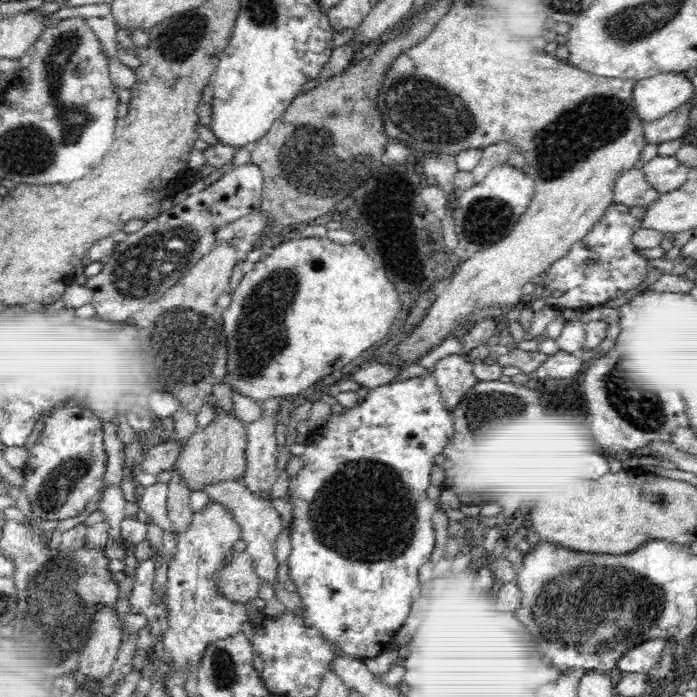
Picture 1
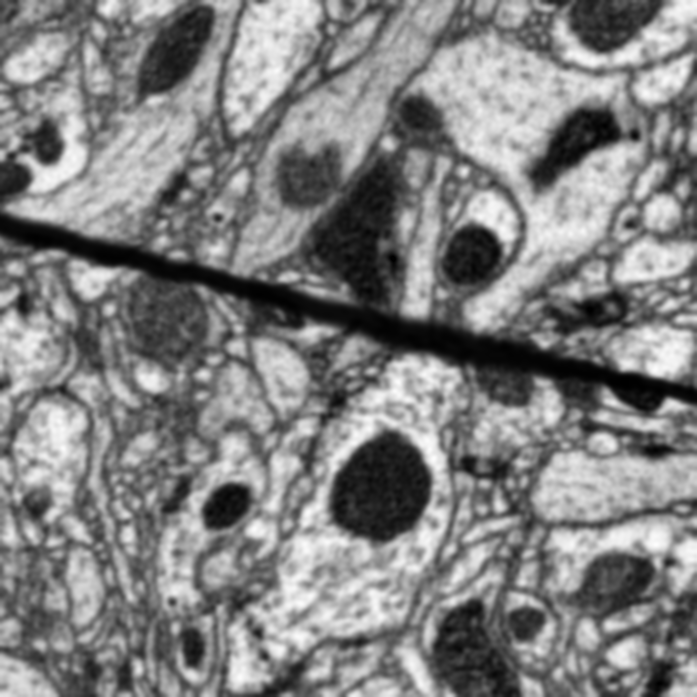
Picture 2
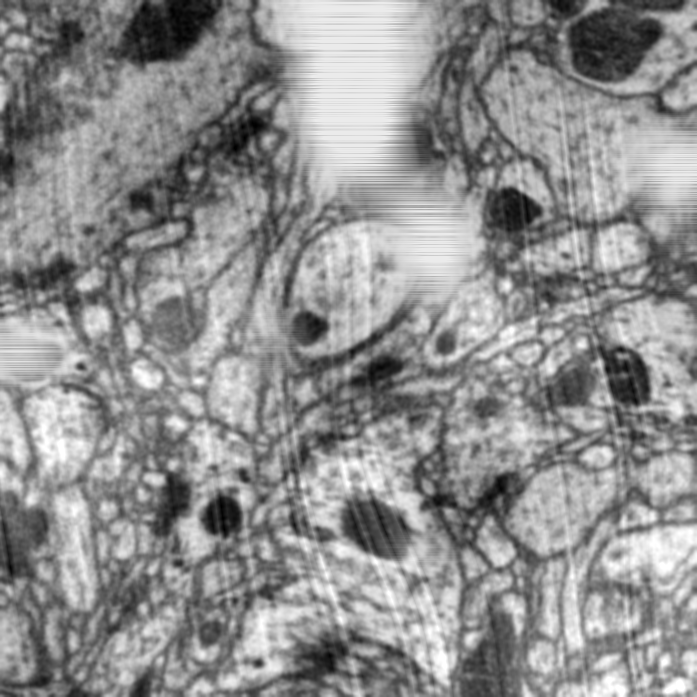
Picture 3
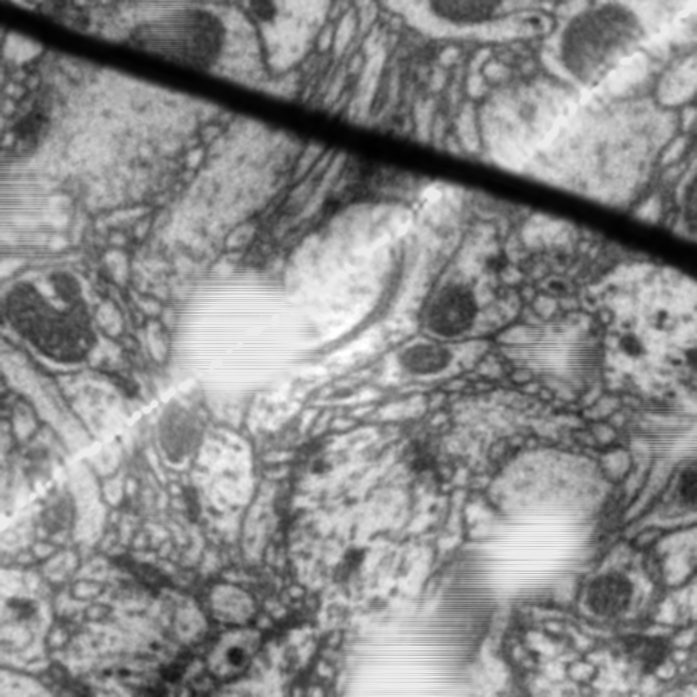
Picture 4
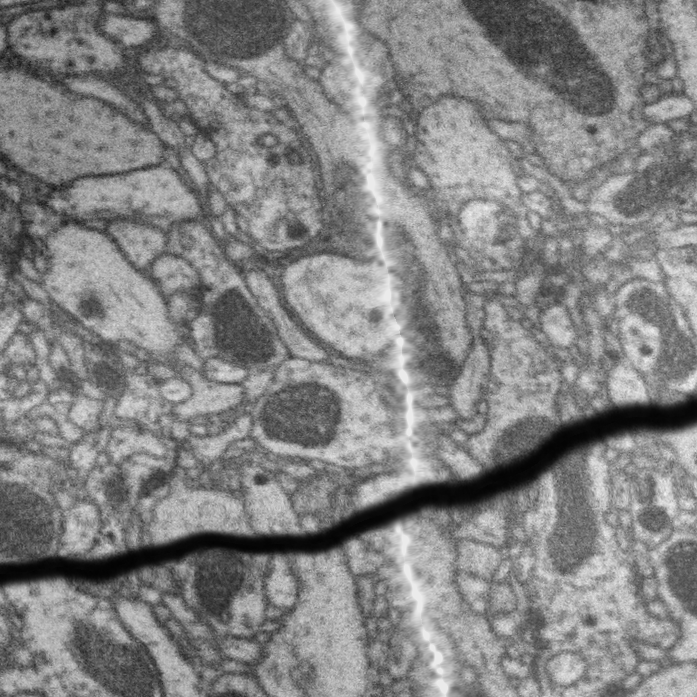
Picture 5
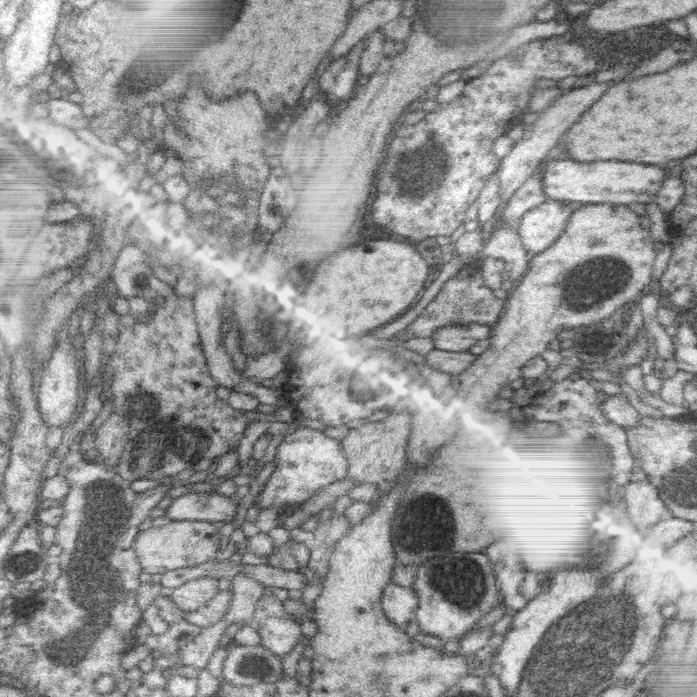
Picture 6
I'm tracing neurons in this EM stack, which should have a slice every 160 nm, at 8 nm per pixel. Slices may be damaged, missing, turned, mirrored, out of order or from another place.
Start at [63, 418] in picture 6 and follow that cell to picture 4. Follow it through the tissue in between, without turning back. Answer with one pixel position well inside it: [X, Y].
[109, 320]

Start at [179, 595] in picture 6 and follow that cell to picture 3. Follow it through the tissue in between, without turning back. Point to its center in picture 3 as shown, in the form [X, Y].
[217, 576]

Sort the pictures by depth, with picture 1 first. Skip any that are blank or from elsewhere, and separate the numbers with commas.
1, 2, 3, 4, 5, 6

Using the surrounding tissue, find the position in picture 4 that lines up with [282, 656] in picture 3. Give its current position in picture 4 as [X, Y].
[294, 689]

